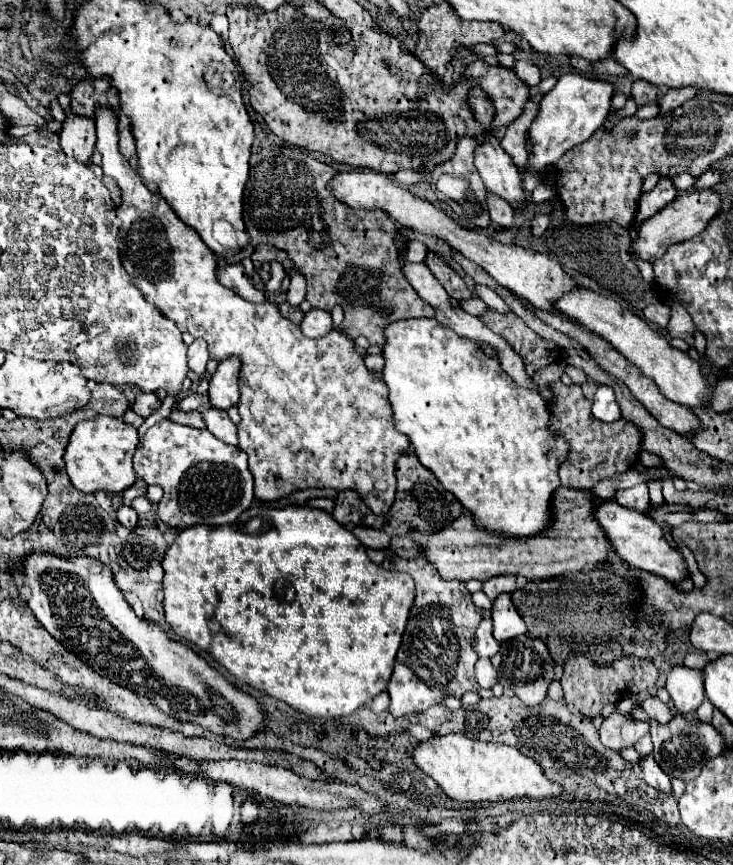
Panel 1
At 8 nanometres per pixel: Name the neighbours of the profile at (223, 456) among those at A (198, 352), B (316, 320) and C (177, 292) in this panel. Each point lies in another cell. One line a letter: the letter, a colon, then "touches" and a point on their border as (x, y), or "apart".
A: apart
B: apart
C: touches (249, 470)

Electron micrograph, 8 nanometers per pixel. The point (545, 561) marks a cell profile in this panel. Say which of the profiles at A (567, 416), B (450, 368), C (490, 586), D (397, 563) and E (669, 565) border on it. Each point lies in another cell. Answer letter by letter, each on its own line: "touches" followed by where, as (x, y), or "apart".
A: touches (573, 487)
B: touches (511, 536)
C: touches (499, 575)
D: touches (438, 572)
E: touches (602, 527)

